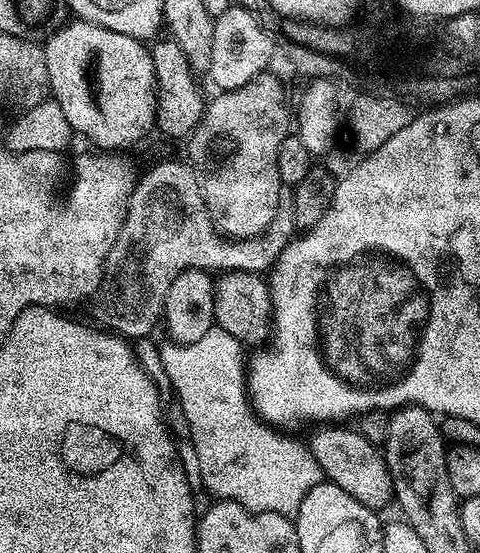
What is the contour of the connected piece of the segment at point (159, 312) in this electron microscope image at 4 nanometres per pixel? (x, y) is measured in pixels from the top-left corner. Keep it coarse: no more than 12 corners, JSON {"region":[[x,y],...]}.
{"region":[[197,172],[135,183],[96,293],[103,325],[149,337],[192,268],[266,274],[290,212],[224,238]]}

